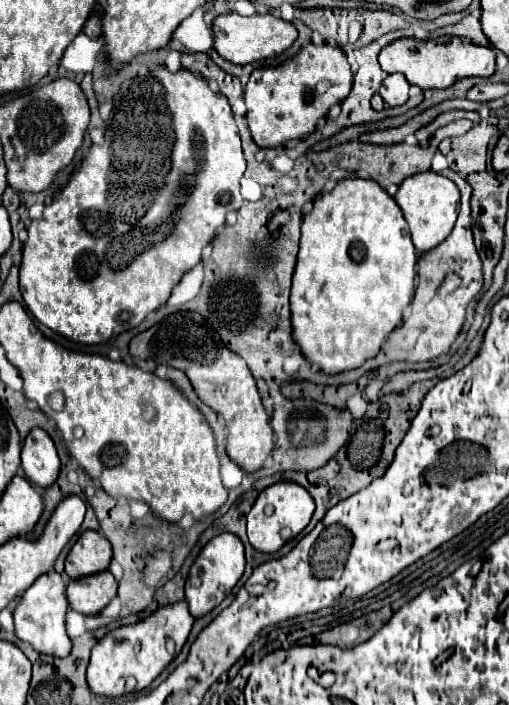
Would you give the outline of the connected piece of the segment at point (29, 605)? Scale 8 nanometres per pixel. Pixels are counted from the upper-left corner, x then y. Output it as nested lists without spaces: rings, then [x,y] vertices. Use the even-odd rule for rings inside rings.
[[[50,571],[48,575],[38,577],[30,589],[24,591],[24,595],[20,597],[16,609],[14,609],[14,633],[18,639],[30,643],[36,651],[46,653],[46,655],[54,655],[54,657],[66,657],[72,649],[72,643],[66,635],[66,627],[64,627],[64,615],[68,609],[68,601],[66,601],[66,585],[62,581],[62,577],[56,571]]]

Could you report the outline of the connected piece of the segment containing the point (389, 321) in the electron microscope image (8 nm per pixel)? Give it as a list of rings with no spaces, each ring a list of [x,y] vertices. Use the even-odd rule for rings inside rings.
[[[340,179],[336,187],[328,193],[324,193],[320,199],[314,201],[314,207],[310,213],[302,217],[302,237],[300,237],[300,253],[298,253],[298,263],[294,269],[292,277],[292,295],[290,295],[290,311],[292,311],[292,335],[294,341],[300,345],[304,357],[314,363],[318,369],[322,369],[328,375],[336,375],[348,369],[360,367],[366,359],[374,357],[384,339],[392,329],[396,329],[402,321],[402,309],[410,303],[410,297],[414,295],[414,279],[416,279],[416,261],[418,261],[418,251],[410,239],[406,219],[402,215],[402,209],[398,203],[372,179]]]

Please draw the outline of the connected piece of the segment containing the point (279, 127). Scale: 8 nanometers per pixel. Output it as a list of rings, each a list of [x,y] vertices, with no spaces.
[[[326,43],[324,45],[308,45],[306,49],[300,49],[298,55],[284,61],[282,65],[254,69],[250,75],[250,81],[244,87],[244,101],[248,107],[246,119],[250,125],[252,139],[256,141],[258,147],[280,147],[290,139],[310,135],[316,129],[318,121],[322,117],[326,117],[328,109],[334,103],[340,103],[350,93],[352,81],[354,81],[354,73],[350,69],[346,55],[338,47],[330,47]]]

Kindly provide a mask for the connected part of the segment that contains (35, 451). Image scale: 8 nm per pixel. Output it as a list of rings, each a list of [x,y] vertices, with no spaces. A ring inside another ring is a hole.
[[[34,427],[22,445],[22,469],[28,479],[38,487],[48,487],[56,481],[60,471],[60,459],[50,435]]]

